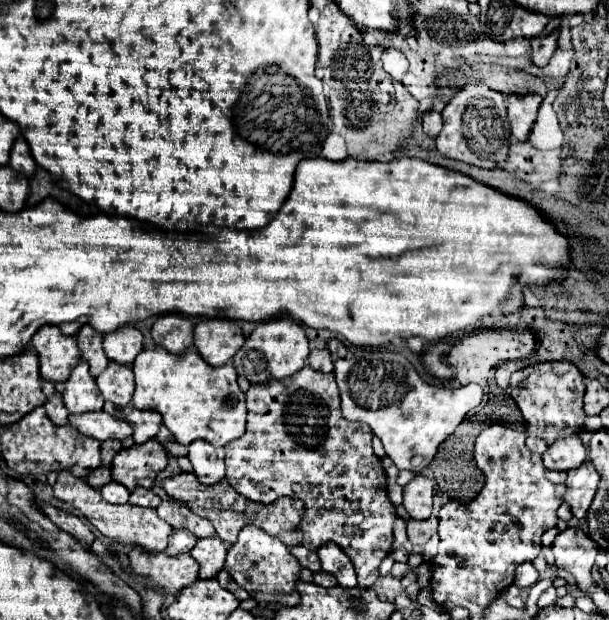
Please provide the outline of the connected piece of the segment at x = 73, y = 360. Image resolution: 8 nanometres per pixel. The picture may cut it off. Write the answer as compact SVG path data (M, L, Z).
M54 325L40 327L32 339L40 359L40 377L46 381L66 381L70 371L80 363L74 337L66 337Z

